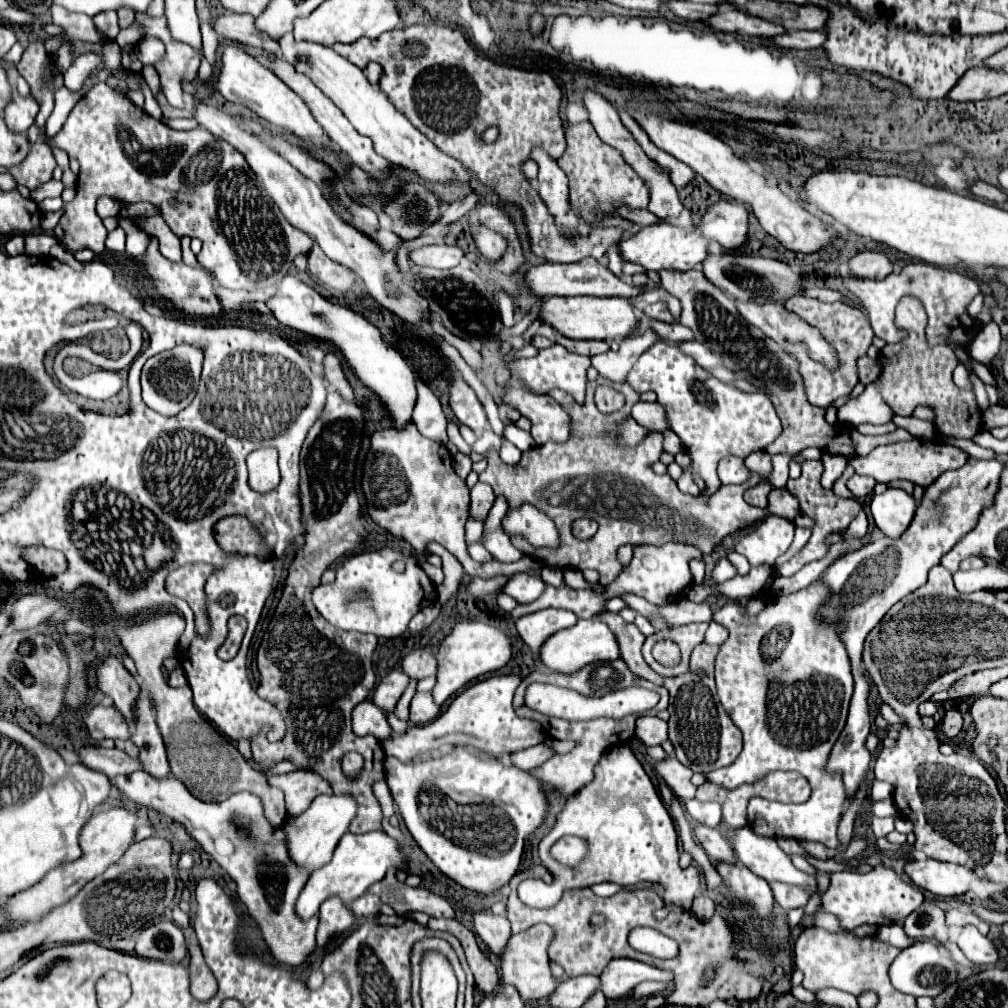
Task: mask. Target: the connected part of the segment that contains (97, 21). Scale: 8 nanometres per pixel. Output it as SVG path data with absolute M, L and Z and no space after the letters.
M116 11L102 12L93 18L95 26L110 39L115 39L120 32Z

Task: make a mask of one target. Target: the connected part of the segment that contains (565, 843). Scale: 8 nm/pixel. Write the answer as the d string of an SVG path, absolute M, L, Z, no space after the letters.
M562 837L558 843L554 843L550 853L560 865L576 869L588 855L588 843L580 837Z

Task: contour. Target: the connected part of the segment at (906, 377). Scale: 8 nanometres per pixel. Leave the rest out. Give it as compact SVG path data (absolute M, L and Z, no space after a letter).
M904 297L896 307L896 325L900 329L908 331L908 337L902 343L886 345L880 351L880 393L886 401L886 405L896 413L908 417L918 405L926 405L934 411L934 425L940 435L946 437L966 437L972 439L982 429L982 413L976 403L976 397L972 391L960 389L952 381L952 371L958 363L954 351L946 345L930 347L924 335L926 327L926 311L920 299L916 297Z

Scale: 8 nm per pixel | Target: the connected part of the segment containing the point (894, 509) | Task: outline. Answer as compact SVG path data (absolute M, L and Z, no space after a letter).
M892 487L880 495L874 495L870 503L876 527L888 537L900 537L900 533L904 533L916 513L916 507L918 505L912 495Z

